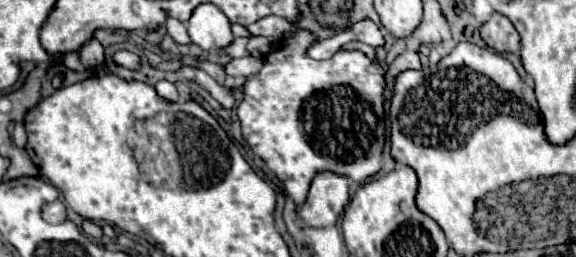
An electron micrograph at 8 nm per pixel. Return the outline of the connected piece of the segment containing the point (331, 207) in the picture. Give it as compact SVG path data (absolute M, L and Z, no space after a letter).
M319 173L315 175L307 201L297 209L305 227L321 229L335 225L345 205L349 203L349 181L341 175Z

